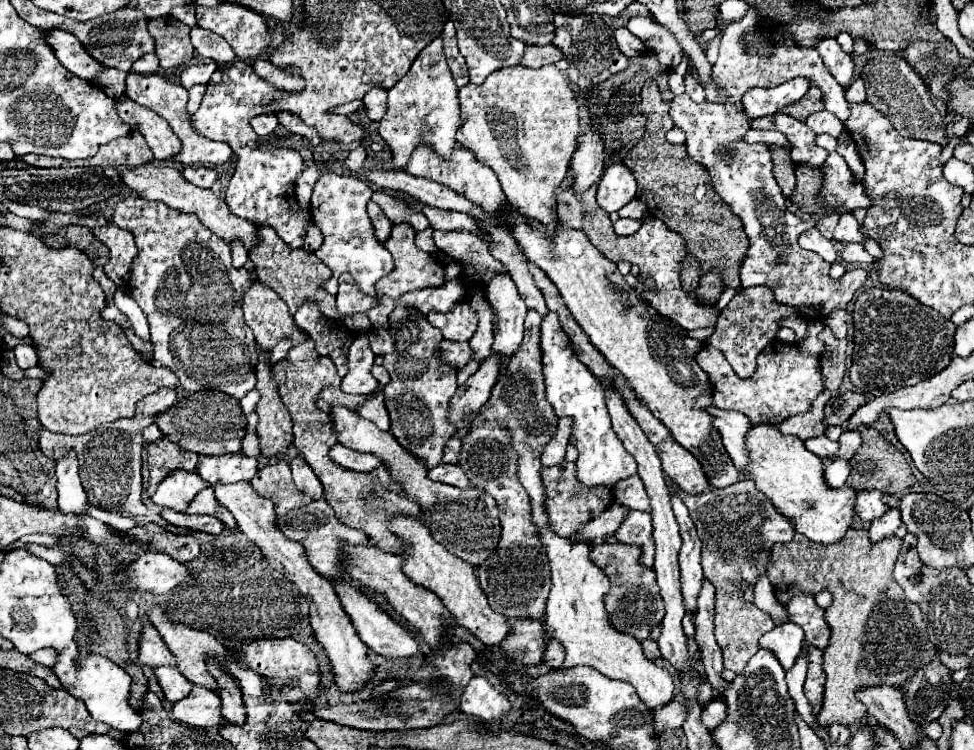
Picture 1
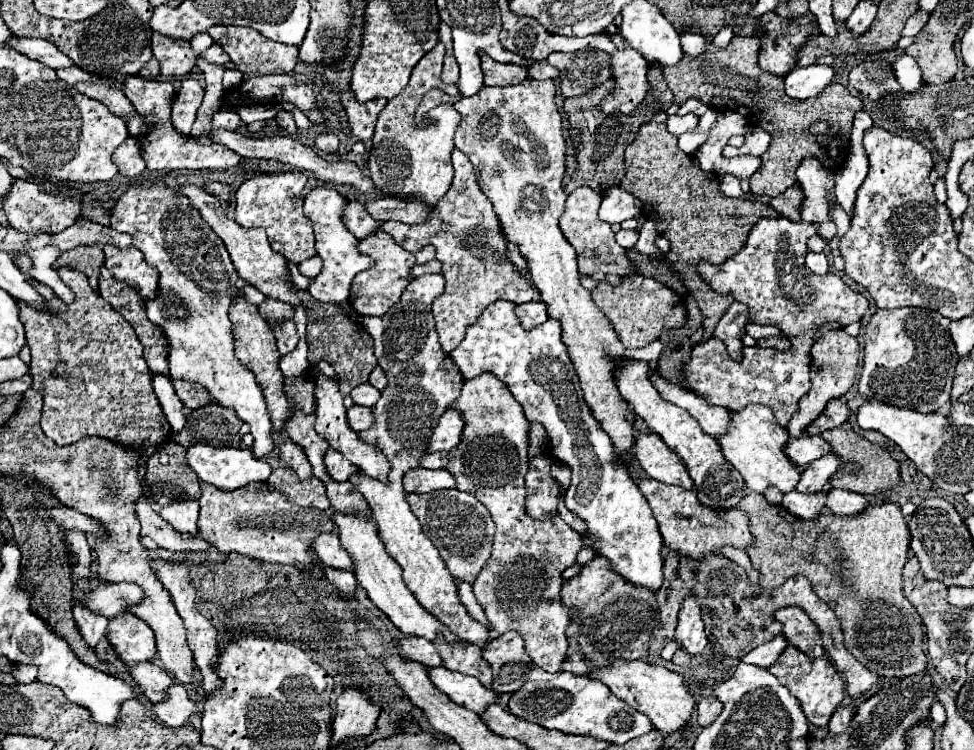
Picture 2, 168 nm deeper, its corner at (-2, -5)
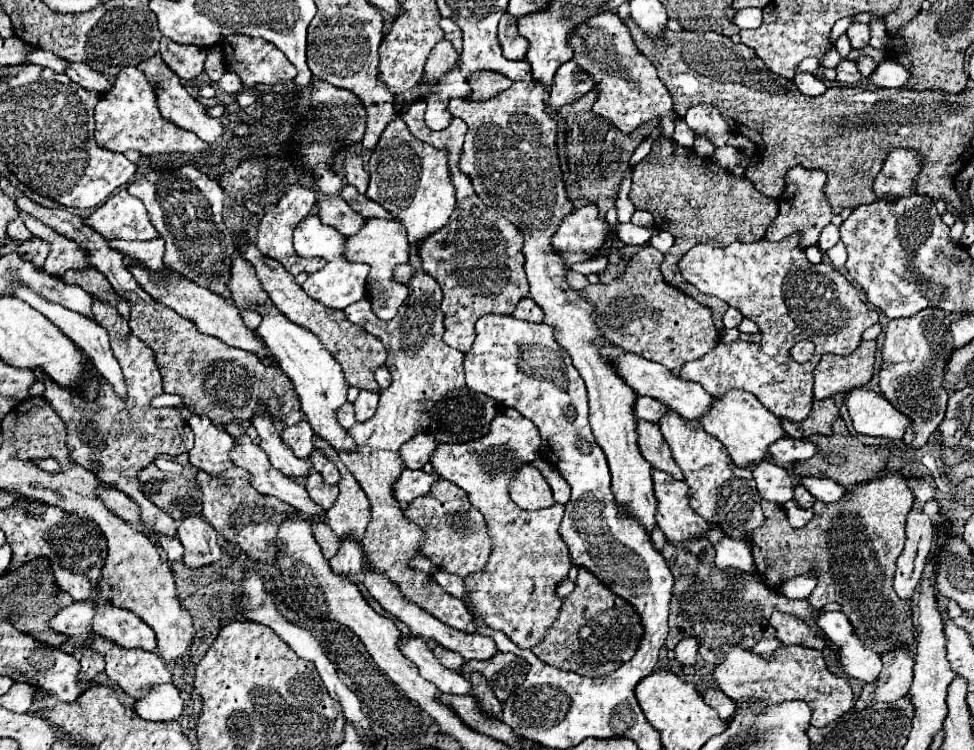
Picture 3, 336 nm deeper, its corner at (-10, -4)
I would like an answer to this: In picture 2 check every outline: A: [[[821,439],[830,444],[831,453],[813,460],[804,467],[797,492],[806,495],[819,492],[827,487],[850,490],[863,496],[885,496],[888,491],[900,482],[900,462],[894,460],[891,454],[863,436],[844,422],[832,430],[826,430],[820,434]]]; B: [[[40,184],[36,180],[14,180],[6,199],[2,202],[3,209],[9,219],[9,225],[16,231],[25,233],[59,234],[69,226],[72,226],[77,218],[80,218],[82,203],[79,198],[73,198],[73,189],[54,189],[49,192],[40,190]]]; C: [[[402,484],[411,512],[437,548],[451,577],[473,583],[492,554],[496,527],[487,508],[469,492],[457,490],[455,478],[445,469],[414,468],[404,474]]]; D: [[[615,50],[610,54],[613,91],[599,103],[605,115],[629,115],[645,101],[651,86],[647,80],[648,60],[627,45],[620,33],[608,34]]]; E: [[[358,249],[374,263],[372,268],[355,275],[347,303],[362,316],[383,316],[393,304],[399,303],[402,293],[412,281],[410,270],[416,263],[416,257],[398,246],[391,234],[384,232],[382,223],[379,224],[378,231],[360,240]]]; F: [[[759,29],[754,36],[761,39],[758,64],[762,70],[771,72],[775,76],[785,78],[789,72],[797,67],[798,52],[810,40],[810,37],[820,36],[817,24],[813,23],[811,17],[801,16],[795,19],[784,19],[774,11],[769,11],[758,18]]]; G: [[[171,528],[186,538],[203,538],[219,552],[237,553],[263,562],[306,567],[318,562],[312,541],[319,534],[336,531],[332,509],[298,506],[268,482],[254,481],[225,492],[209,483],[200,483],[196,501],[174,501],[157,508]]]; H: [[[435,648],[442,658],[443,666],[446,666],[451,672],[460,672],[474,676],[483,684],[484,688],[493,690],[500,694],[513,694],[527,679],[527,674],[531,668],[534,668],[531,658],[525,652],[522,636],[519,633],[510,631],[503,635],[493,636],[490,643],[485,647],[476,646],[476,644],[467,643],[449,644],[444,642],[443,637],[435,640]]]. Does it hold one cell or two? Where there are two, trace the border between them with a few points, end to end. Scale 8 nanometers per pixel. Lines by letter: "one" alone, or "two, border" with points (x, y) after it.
A: two, border (831, 453), (838, 458), (839, 464), (827, 481), (827, 486)
B: one
C: two, border (455, 487), (445, 487), (434, 489), (427, 493), (409, 493), (406, 495)
D: one
E: one
F: one
G: two, border (197, 500), (199, 512), (196, 526), (200, 536)
H: two, border (482, 647), (482, 657), (491, 671), (490, 688)

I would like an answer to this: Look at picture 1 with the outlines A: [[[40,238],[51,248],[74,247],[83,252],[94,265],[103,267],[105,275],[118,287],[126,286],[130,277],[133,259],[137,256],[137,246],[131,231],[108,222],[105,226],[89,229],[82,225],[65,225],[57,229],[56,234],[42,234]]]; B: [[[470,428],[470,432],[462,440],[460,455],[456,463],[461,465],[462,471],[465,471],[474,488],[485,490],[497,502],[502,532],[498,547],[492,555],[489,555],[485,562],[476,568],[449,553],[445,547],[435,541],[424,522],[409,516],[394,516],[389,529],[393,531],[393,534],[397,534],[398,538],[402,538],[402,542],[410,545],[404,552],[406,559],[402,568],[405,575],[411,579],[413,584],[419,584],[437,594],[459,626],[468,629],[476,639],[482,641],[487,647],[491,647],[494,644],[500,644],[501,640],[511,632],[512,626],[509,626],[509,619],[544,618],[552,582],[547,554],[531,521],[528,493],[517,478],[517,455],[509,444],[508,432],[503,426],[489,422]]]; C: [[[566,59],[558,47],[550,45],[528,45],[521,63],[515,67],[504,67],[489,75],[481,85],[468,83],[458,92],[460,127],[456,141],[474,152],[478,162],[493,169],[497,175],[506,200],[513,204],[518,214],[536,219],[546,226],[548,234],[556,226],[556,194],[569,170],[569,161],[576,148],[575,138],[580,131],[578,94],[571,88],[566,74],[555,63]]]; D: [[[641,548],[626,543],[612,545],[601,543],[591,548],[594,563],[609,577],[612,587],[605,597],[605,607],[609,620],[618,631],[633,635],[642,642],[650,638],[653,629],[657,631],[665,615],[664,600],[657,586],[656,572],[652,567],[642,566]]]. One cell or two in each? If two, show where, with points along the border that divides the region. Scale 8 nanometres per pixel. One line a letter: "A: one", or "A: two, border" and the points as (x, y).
A: two, border (92, 229), (92, 233), (108, 249), (109, 258), (103, 266)
B: two, border (476, 568), (474, 571), (476, 579), (488, 603), (495, 610), (509, 618)
C: two, border (519, 64), (533, 68), (538, 68), (550, 62), (554, 64)
D: one

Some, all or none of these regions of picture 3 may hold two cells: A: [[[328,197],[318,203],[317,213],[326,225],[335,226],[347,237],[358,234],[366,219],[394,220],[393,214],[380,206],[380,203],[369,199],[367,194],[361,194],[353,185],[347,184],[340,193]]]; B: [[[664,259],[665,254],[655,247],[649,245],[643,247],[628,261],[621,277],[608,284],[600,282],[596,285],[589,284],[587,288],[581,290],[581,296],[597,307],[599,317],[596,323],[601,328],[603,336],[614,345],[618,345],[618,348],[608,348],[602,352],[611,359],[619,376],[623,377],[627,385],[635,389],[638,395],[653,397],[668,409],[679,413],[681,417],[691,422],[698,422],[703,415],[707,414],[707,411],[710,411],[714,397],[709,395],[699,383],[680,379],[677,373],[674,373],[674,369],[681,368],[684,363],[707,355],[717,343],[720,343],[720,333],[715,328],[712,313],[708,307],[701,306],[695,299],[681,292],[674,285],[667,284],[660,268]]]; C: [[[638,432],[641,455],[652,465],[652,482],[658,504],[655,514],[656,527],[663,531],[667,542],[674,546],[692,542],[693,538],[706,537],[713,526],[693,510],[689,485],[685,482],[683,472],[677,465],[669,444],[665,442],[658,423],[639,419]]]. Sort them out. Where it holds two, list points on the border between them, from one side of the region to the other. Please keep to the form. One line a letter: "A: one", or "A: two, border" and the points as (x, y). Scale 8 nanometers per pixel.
A: two, border (337, 194), (351, 207), (365, 220)
B: two, border (618, 348), (622, 347), (626, 351), (628, 350), (644, 358), (659, 362), (673, 371)
C: two, border (652, 470), (658, 468), (664, 470), (672, 478), (683, 480)

